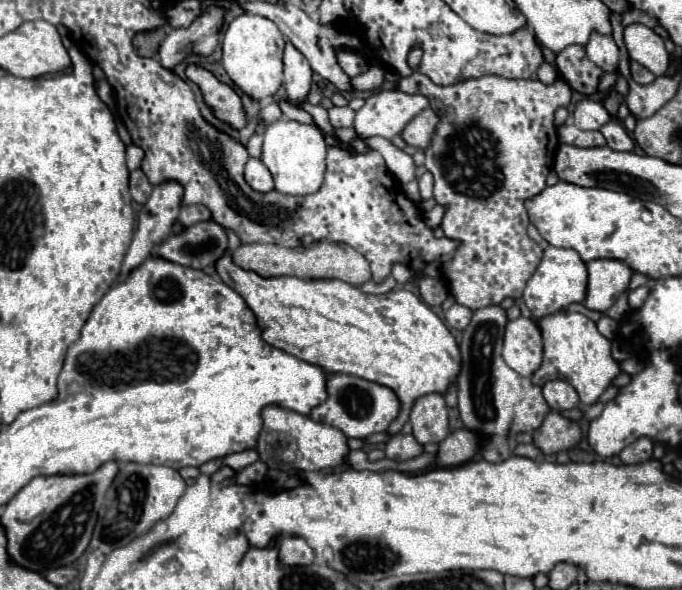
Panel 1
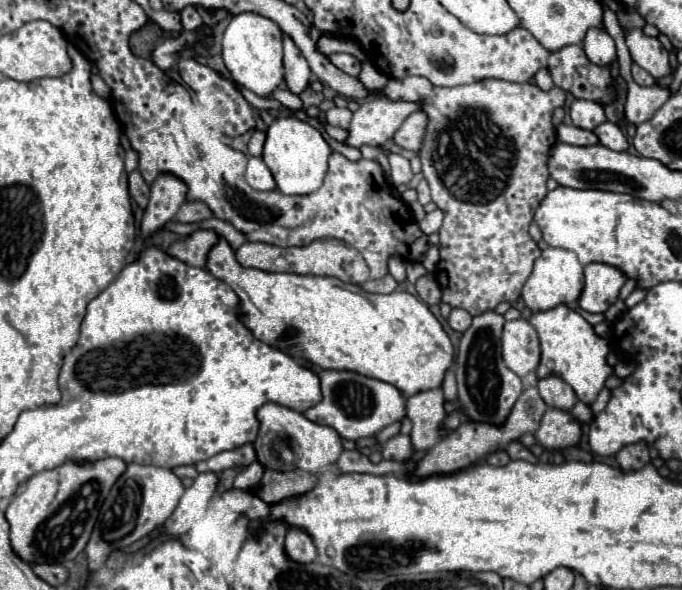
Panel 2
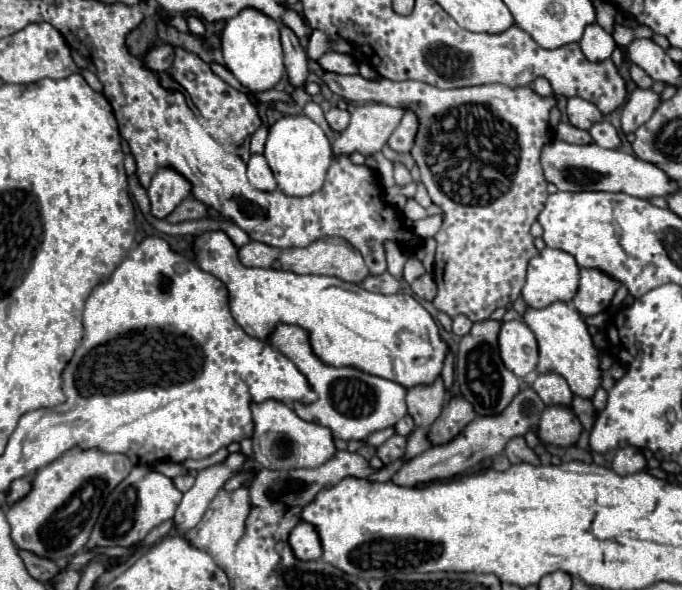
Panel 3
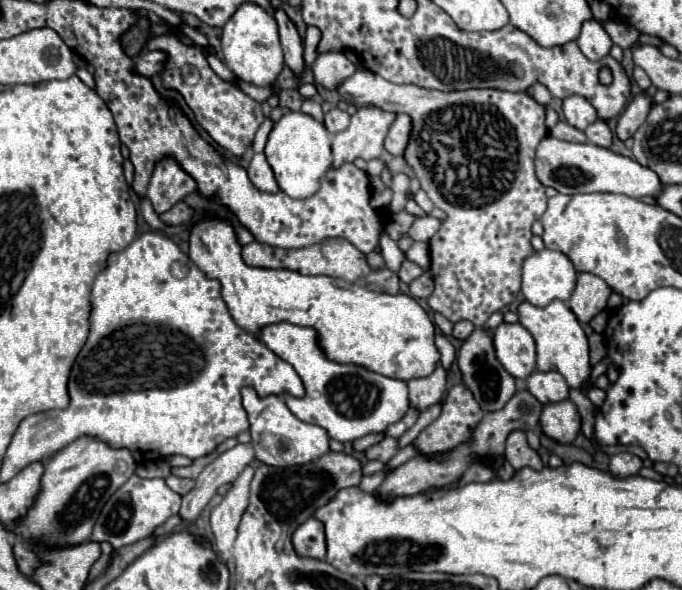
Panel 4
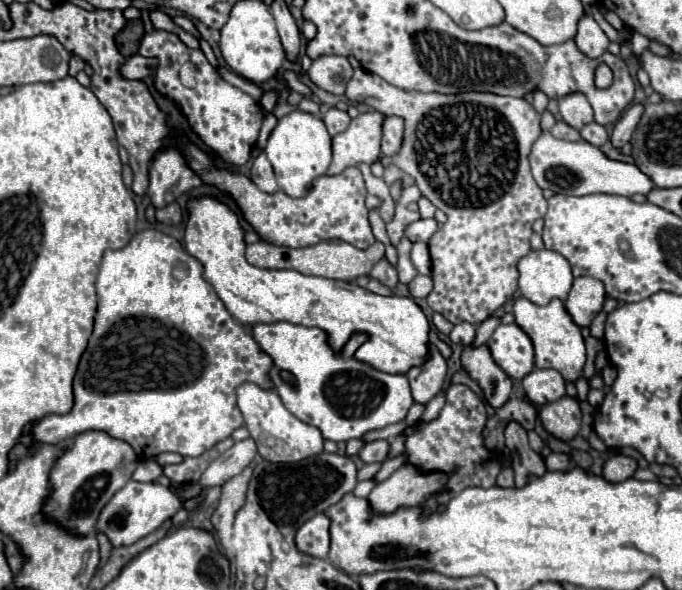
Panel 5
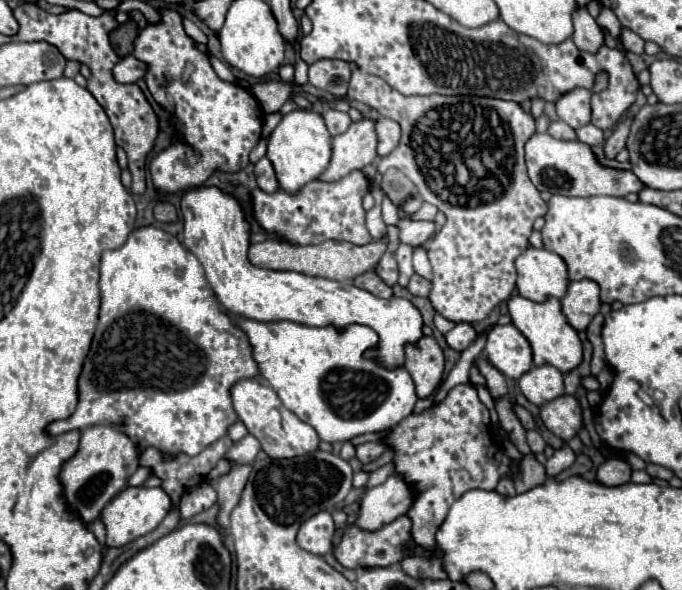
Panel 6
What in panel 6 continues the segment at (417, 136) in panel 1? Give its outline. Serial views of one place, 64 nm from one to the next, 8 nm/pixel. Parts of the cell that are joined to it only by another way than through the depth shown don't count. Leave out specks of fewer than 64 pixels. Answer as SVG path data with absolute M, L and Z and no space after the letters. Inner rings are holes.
M390 118L376 120L376 134L378 134L378 154L390 154L400 142L400 124Z

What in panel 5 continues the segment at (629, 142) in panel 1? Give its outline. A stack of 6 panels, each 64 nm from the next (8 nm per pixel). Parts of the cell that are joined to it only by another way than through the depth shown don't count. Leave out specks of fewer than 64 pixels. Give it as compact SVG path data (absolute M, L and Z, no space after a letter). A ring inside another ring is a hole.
M598 122L586 124L586 126L580 130L580 134L582 134L582 138L584 138L586 142L590 142L590 144L594 144L594 146L602 146L602 144L608 142L608 132L606 132L606 128L604 128L602 124L598 124Z

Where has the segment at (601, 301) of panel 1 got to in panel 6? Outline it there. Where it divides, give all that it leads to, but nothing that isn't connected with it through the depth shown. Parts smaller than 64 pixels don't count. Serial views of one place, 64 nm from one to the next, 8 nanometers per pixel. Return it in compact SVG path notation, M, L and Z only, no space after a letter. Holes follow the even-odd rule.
M594 280L570 282L568 294L562 298L562 310L576 330L586 330L600 312L600 286Z

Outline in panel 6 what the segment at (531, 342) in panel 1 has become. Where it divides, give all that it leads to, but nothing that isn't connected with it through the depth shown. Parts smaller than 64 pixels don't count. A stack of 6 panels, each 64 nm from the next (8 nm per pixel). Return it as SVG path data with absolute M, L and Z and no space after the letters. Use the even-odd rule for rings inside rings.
M496 324L486 342L486 354L506 378L520 378L532 368L532 350L526 336L514 326Z

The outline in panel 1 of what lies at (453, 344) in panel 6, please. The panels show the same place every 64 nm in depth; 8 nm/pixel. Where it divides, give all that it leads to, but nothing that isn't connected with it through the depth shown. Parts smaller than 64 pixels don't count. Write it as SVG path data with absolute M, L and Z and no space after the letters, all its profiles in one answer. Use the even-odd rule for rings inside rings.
M454 304L448 312L446 312L446 320L452 328L456 330L464 330L468 324L470 324L470 318L472 318L472 310L462 306L462 304Z

